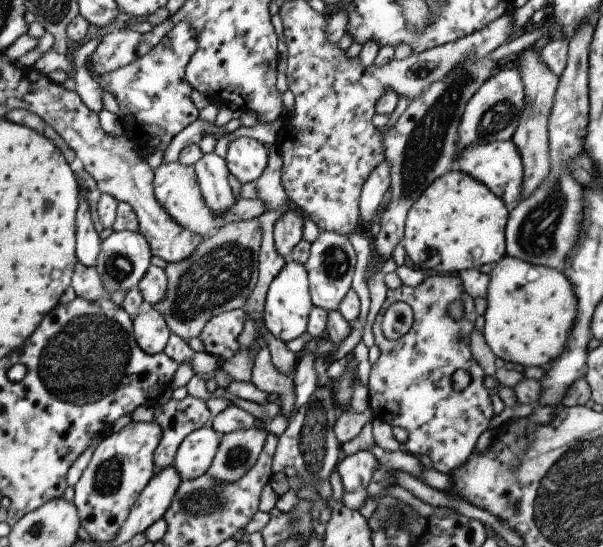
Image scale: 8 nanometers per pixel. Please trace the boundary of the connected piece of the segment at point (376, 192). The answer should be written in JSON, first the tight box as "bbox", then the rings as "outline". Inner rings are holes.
{"bbox":[360,160,391,227],"outline":[[[383,160],[374,172],[367,178],[360,197],[360,218],[365,227],[371,227],[374,223],[373,216],[381,212],[381,203],[385,192],[390,188],[391,172],[389,162]]]}

